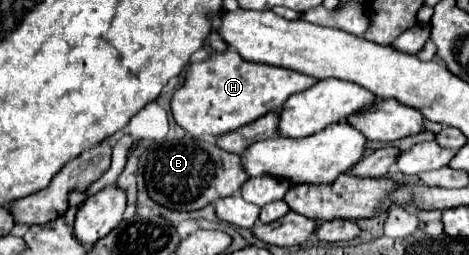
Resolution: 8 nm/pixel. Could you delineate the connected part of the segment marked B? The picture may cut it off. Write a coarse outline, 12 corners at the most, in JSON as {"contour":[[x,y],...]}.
{"contour":[[167,140],[147,154],[149,196],[199,210],[237,194],[239,154],[211,140]]}

